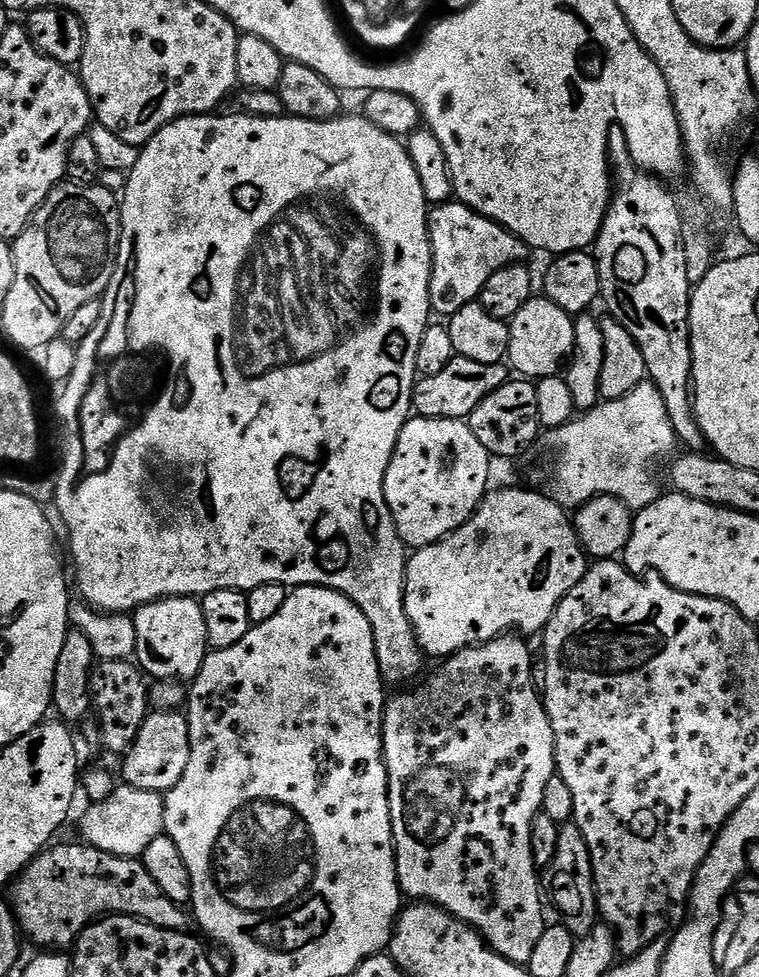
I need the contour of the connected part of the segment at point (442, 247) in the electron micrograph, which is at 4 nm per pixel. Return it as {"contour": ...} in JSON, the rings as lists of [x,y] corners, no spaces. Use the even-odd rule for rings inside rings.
{"contour":[[[459,202],[435,205],[428,214],[427,233],[432,243],[430,302],[433,313],[444,316],[440,318],[451,318],[462,306],[473,303],[490,274],[521,263],[530,252],[513,232]]]}

